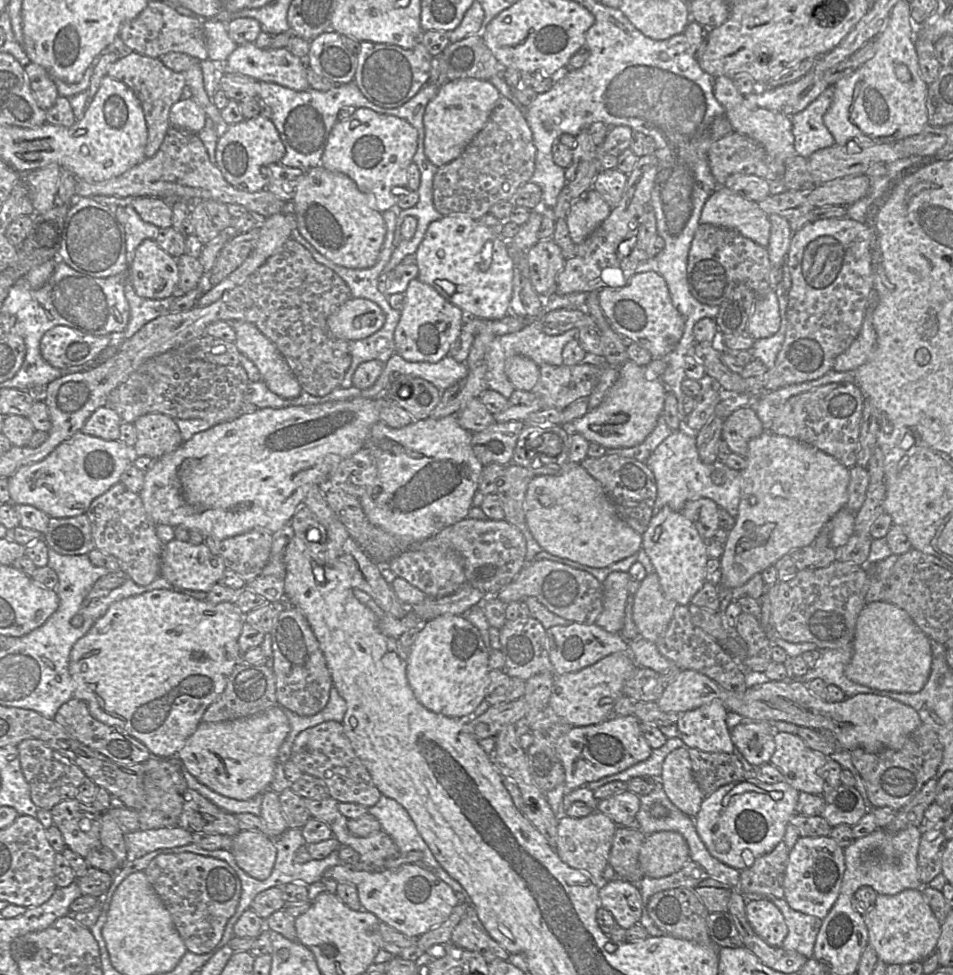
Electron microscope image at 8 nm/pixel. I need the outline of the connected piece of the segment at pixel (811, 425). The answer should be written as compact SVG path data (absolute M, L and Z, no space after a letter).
M833 382L789 398L777 410L770 431L807 443L831 455L847 468L857 465L864 396L855 382Z

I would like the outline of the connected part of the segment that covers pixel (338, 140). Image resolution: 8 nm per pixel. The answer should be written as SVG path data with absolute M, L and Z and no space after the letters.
M357 108L349 118L343 121L337 121L337 123L333 126L332 131L330 132L330 135L328 137L328 141L326 143L324 153L322 155L321 165L329 171L339 172L351 178L356 183L359 190L368 197L368 200L371 203L371 207L383 214L388 210L397 209L397 202L399 196L398 194L393 193L393 189L395 187L407 188L408 168L410 164L413 162L413 157L417 151L417 148L418 148L418 131L408 121L392 115L379 114L369 108Z

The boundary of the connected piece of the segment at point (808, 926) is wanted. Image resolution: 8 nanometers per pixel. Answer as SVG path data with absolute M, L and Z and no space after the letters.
M767 896L767 898L763 899L770 900L781 911L787 925L788 933L783 940L781 948L795 950L807 959L812 958L822 920L818 917L793 910L784 898L779 899Z

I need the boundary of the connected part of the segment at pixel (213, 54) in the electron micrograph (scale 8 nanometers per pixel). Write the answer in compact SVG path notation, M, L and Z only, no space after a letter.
M207 20L203 23L208 59L213 62L225 62L238 47L228 35L228 23L215 20Z

